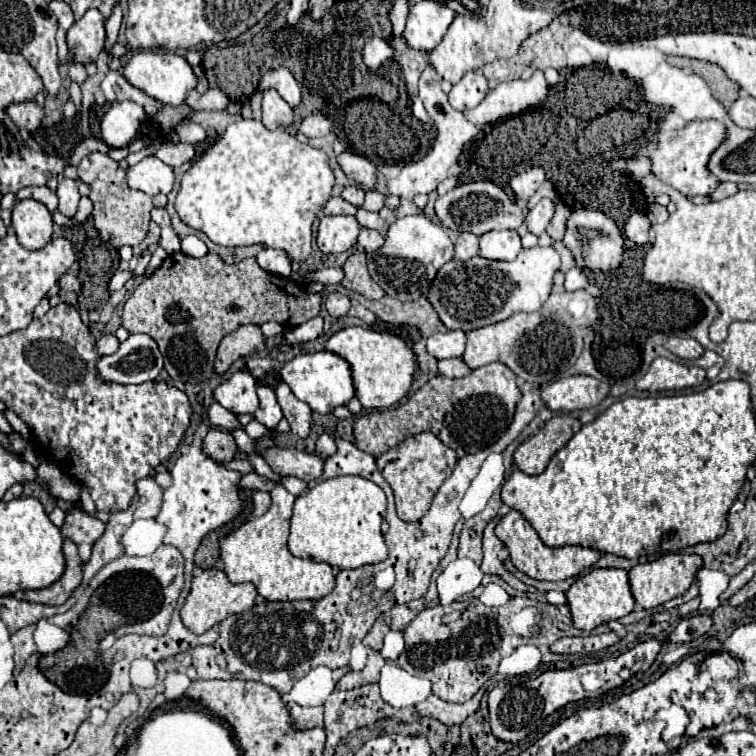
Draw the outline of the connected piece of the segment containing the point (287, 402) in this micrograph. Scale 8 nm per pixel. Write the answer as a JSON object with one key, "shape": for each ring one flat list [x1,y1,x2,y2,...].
{"shape":[[284,382,278,384,276,396,278,396,278,402,282,406,284,418,290,422,292,434,298,436,298,438,306,438,310,434,310,426,312,426,312,410,310,410,310,406,300,402,292,394,290,386,284,384]]}

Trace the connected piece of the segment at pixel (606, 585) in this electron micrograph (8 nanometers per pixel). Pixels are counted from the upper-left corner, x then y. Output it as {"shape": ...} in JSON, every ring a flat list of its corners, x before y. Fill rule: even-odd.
{"shape":[[594,568,588,574,582,574,576,578,576,582,570,586,566,592,568,596,568,606,572,612,572,622,576,628,590,632,600,624,606,624,610,620,618,620,626,614,630,614,636,606,630,582,628,582,628,572,620,568]]}

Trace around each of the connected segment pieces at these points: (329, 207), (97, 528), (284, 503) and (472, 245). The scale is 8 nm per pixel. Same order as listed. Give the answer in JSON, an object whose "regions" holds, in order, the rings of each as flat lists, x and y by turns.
{"regions":[[[332,196,332,198,328,200,328,204,324,206,324,214,326,214,326,216,356,214,356,208,354,208,350,202,346,202,344,198,340,198,340,196]],[[80,506,72,512,66,512,66,522,62,526,62,534,70,538,74,544,94,544,104,534,104,522,88,516]],[[276,484,272,494,272,506,264,516,248,518,238,530,220,540,220,560,230,582,252,582,258,594,266,600,292,602,292,600,320,600,336,586,336,576,330,564,296,558,288,550,288,526,292,518,292,496,282,484]],[[464,232,456,240,456,260,470,260,478,256,478,236]]]}

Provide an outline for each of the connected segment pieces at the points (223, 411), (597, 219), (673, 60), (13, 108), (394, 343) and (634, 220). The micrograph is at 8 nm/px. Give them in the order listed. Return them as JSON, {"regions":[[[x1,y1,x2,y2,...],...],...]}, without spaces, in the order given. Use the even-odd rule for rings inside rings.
{"regions":[[[214,402,214,404,210,406,210,410,208,410,208,420,210,420,212,426,222,428,222,430,228,430,228,432,234,432,234,430,240,426,240,424,238,424,238,416,236,416,232,410,220,406,218,402]],[[578,208,572,210,566,220,566,232,562,238,562,244,572,252,574,264,578,268,590,268,590,270,614,270,624,260,624,236,616,222,598,210]],[[668,56,668,62,674,66,692,66,692,70,696,70,696,74,700,74,708,82,714,98,720,100,724,106,730,106,738,100,740,86,734,80,730,80,718,64,694,60,694,58,690,60,690,58,682,58,682,56]],[[22,102,22,104,10,104,6,108,6,114,12,118,12,122,26,132,36,132,36,128,42,122,44,110,36,102]],[[352,326,330,336,330,340,326,342,326,350,332,350,334,354,344,356,350,362,354,386,356,386,356,398,364,408,382,410,398,404,414,382,414,370,418,366,416,354,402,338,394,334]],[[634,212,634,214,628,218,626,226,624,226,626,236,628,236,632,242,636,242,636,244,646,244,646,242,648,242,649,230,650,220,648,220,644,214,638,214,638,212]]]}

